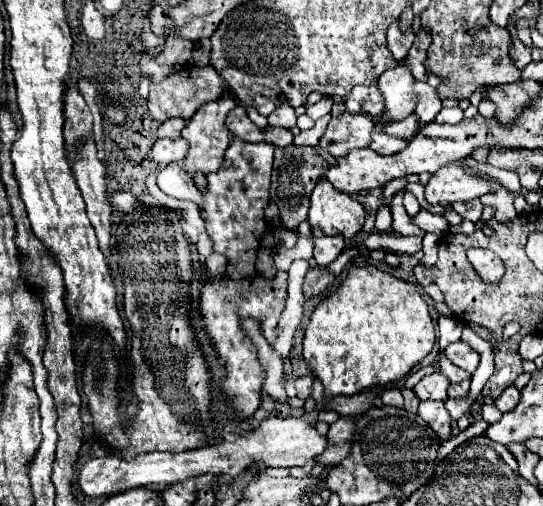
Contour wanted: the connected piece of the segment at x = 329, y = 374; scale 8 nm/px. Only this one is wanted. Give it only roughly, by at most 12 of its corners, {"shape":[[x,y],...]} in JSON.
{"shape":[[352,267],[314,309],[324,397],[406,377],[436,335],[414,283]]}

